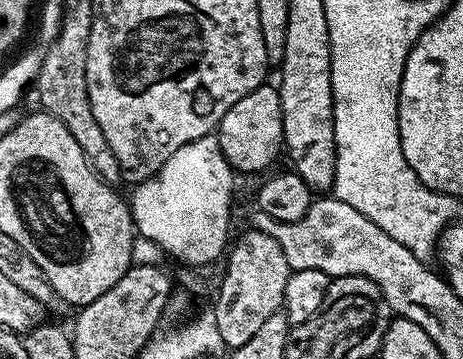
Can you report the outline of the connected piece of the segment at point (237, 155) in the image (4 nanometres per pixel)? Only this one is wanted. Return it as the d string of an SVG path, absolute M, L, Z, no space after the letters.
M264 84L241 96L241 100L237 100L237 104L233 104L233 108L229 108L229 112L225 112L225 116L219 121L217 137L225 160L232 171L240 175L255 174L258 170L273 165L275 157L282 155L285 150L278 89L274 85Z

